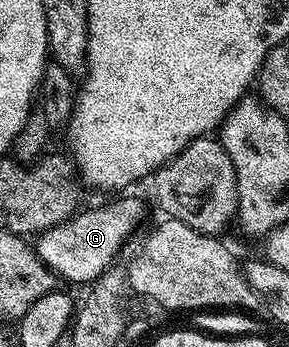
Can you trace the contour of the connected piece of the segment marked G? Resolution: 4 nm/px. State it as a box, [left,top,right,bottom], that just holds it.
[35,194,145,285]

